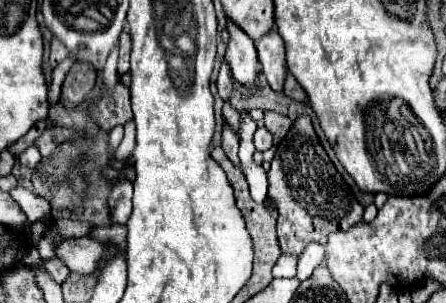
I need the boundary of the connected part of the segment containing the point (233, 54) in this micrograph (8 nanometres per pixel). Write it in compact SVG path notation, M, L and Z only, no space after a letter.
M230 19L226 21L226 29L230 33L230 41L226 45L226 61L236 81L254 85L258 73L258 57L254 41Z

